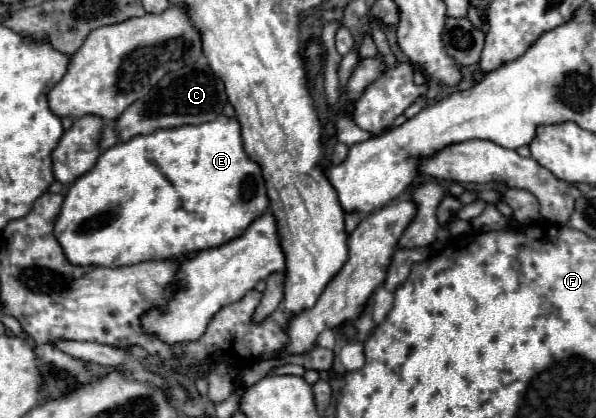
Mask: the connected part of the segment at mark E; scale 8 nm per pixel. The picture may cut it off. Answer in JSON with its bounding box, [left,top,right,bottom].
[54,117,268,267]

